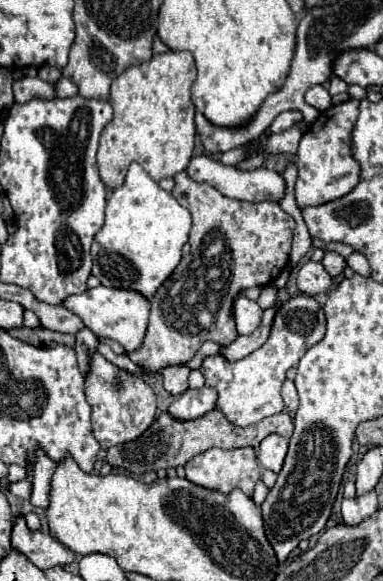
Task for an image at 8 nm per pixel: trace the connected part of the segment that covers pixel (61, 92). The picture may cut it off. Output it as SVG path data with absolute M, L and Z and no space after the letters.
M61 77L59 81L55 81L53 87L55 87L55 95L57 95L57 97L75 97L75 95L77 95L75 85L73 85L71 81L67 81L65 77Z

